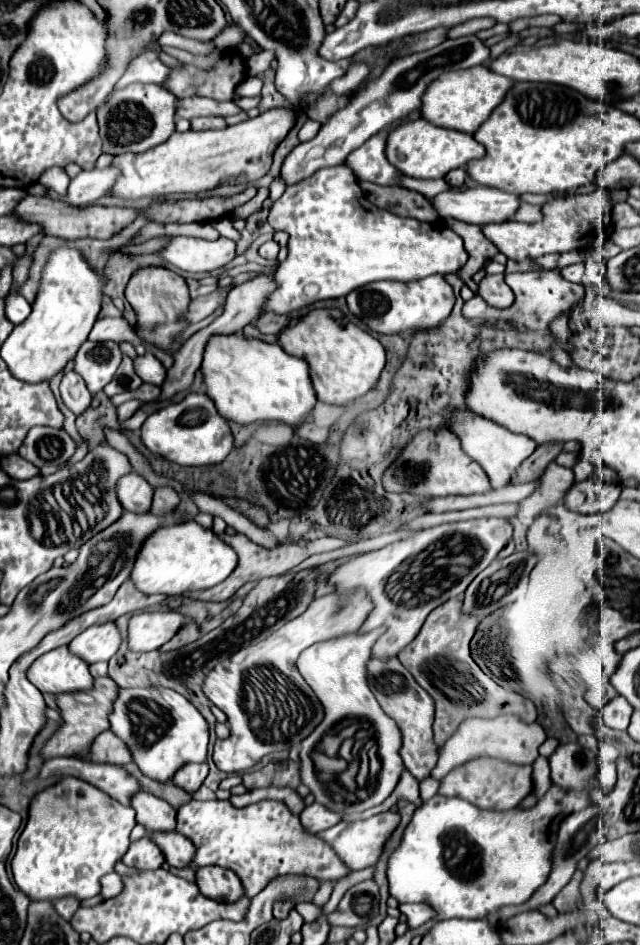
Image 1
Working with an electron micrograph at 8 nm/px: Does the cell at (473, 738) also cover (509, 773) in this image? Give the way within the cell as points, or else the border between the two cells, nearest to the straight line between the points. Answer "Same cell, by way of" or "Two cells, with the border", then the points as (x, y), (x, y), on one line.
Two cells, with the border (440, 780), (449, 774), (451, 770), (482, 757), (495, 757), (499, 760), (520, 765), (532, 765)

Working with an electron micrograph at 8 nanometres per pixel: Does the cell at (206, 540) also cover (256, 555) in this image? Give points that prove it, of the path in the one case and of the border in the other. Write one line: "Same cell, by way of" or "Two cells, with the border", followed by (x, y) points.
Two cells, with the border (218, 585), (221, 582), (227, 581), (238, 566), (237, 552), (220, 535)

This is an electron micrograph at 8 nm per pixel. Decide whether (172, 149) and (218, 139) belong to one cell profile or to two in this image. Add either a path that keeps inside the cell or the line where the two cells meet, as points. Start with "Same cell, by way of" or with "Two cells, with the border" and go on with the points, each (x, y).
Same cell, by way of (195, 143)

